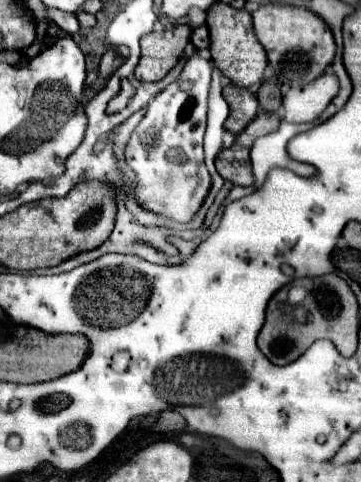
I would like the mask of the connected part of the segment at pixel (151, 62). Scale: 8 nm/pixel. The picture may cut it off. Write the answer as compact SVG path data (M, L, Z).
M175 26L163 32L149 32L141 38L141 60L135 76L141 82L161 80L181 58L191 38L191 26Z

